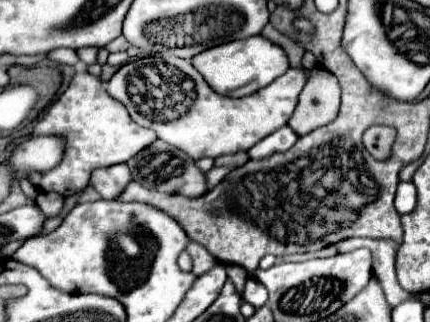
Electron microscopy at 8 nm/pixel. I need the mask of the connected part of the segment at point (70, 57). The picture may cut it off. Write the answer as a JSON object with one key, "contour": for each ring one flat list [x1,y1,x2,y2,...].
{"contour":[[65,47,49,51,49,53,47,53,47,59,49,59,49,61,55,61,55,63,59,63,59,65,75,65,75,63,79,61,75,49,65,49]]}

